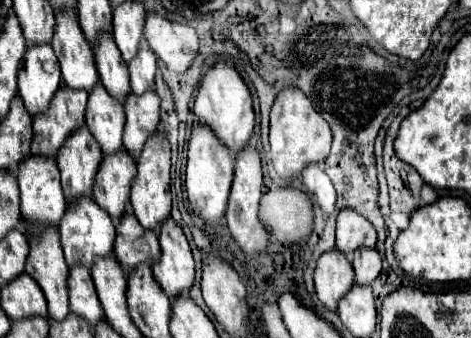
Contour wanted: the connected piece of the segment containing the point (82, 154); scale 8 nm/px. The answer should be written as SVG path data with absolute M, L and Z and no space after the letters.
M81 126L69 142L57 154L57 164L61 170L61 186L67 202L73 202L79 196L91 196L95 174L103 160L101 148L87 126Z

